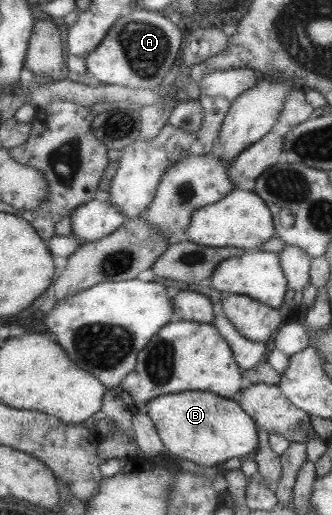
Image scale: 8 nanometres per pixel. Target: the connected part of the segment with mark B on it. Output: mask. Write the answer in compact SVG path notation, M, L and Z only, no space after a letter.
M190 391L155 396L145 404L146 414L158 433L166 451L202 466L215 466L229 458L254 454L258 449L256 426L242 407L210 391Z

